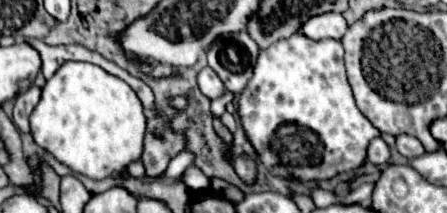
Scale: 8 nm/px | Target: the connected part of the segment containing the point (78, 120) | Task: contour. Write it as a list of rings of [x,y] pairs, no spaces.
[[[64,62],[56,74],[46,80],[42,96],[34,112],[30,114],[30,132],[34,142],[50,152],[58,162],[66,164],[70,170],[84,174],[94,180],[122,172],[130,162],[136,162],[142,154],[142,142],[146,132],[146,116],[142,102],[136,92],[120,78],[108,74],[104,68],[90,62]]]

